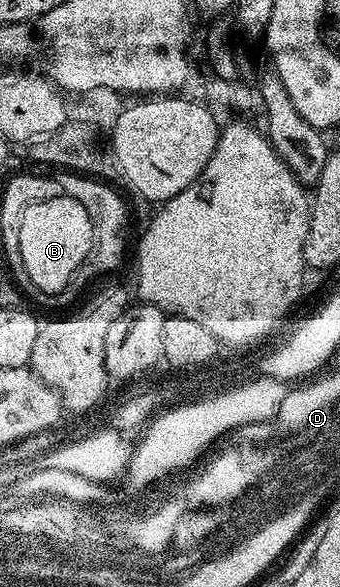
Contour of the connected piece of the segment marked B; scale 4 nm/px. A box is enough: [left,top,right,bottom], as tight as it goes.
[19,196,92,290]

